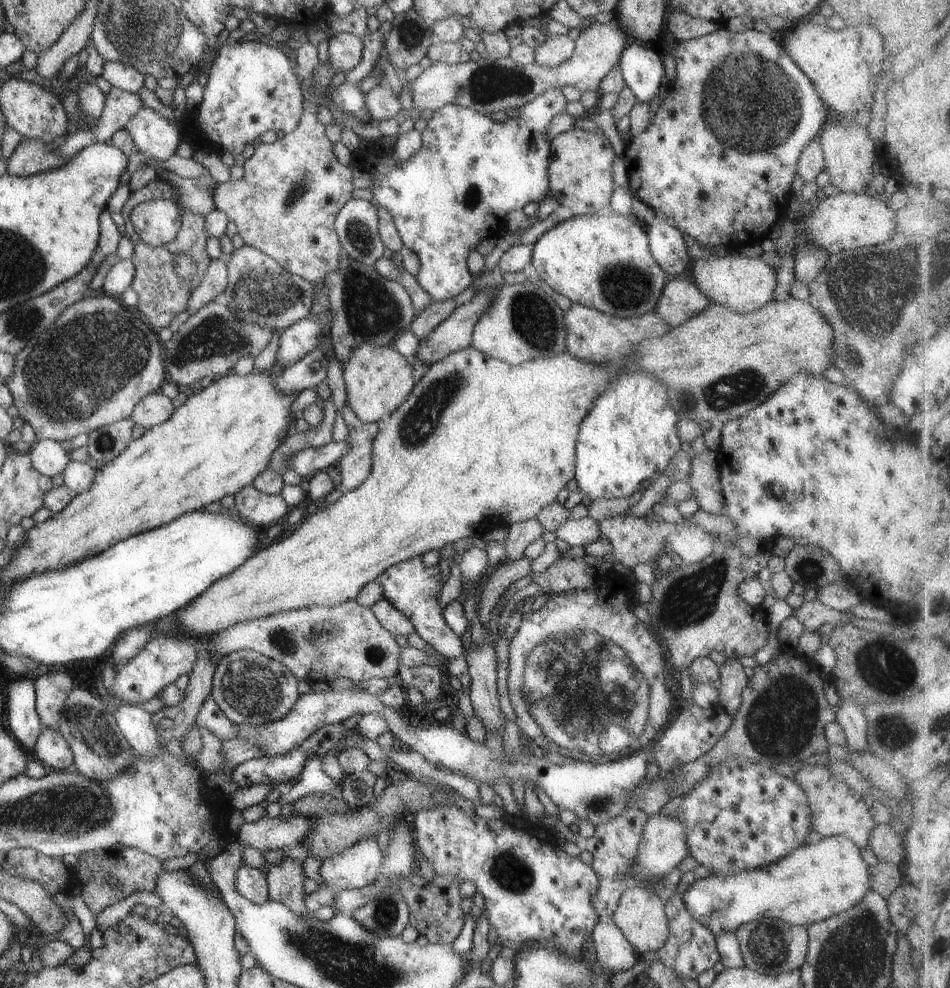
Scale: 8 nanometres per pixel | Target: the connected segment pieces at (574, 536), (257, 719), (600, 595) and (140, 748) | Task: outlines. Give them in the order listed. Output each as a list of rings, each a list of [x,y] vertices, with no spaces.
[[[592,518],[567,519],[558,526],[556,537],[569,544],[570,547],[586,547],[597,540],[602,539],[598,523]]]
[[[241,649],[224,656],[218,662],[214,672],[209,701],[214,702],[220,711],[224,712],[224,715],[238,727],[256,728],[283,720],[302,696],[298,692],[299,682],[284,664],[264,657],[251,649]]]
[[[612,568],[604,576],[597,576],[596,580],[586,589],[571,589],[566,593],[559,593],[558,596],[548,595],[548,601],[537,612],[525,611],[518,628],[510,642],[510,672],[508,674],[508,695],[512,701],[512,707],[516,712],[515,724],[521,732],[526,734],[527,738],[534,741],[544,751],[561,754],[564,757],[571,758],[574,761],[593,764],[609,764],[613,761],[620,761],[624,758],[634,755],[652,744],[653,739],[657,737],[660,730],[670,718],[670,711],[673,708],[674,696],[670,692],[670,686],[667,684],[666,662],[664,660],[664,646],[660,644],[660,639],[653,632],[647,623],[641,622],[630,612],[631,607],[637,604],[636,585],[638,582],[632,582],[622,576]]]
[[[118,704],[114,708],[115,722],[129,746],[144,757],[153,757],[161,748],[150,715],[142,707]]]

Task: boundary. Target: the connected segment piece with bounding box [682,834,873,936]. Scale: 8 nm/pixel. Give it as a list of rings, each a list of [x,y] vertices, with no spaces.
[[[844,835],[824,837],[816,844],[804,844],[789,856],[778,860],[775,864],[754,871],[743,871],[732,875],[710,875],[707,878],[694,880],[682,898],[688,912],[701,924],[704,924],[715,936],[722,931],[735,931],[745,923],[763,917],[772,917],[792,925],[808,926],[824,921],[832,916],[848,911],[860,903],[872,890],[870,867],[851,839]]]

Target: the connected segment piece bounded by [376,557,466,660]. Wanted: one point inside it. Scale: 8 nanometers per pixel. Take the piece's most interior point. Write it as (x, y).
(413, 588)

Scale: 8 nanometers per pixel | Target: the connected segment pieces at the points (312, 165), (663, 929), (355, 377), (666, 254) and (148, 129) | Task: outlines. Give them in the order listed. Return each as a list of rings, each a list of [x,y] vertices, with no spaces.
[[[330,58],[311,72],[312,86],[303,96],[303,112],[297,128],[289,134],[280,135],[272,144],[256,144],[243,164],[244,175],[213,189],[216,209],[225,213],[228,219],[236,223],[238,235],[245,246],[256,248],[263,254],[276,260],[284,270],[292,275],[316,285],[323,283],[329,273],[335,272],[340,265],[343,247],[335,230],[338,212],[352,199],[354,190],[352,179],[356,172],[343,166],[334,155],[333,144],[326,136],[325,125],[318,121],[320,98],[323,98],[337,74]]]
[[[639,885],[628,888],[623,896],[620,896],[613,918],[618,929],[639,956],[645,952],[658,951],[668,939],[669,921],[665,912],[665,902],[652,889]]]
[[[373,341],[356,348],[343,368],[347,404],[364,423],[378,423],[388,418],[408,399],[414,389],[413,363],[389,346],[377,346]]]
[[[656,215],[647,225],[647,232],[652,257],[668,275],[680,275],[691,259],[683,234]]]
[[[142,106],[124,129],[132,137],[138,151],[153,158],[155,163],[172,157],[182,140],[180,128],[149,107]]]

